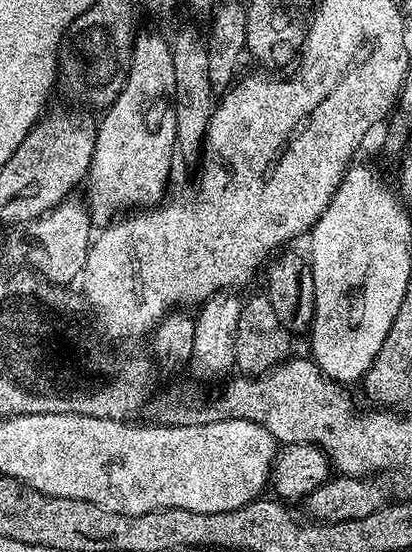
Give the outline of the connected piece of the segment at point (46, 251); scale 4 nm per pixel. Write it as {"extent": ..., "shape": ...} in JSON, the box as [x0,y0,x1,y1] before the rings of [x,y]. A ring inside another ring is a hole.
{"extent":[19,193,94,285],"shape":[[[73,193],[51,212],[29,222],[19,238],[26,239],[26,253],[32,253],[34,257],[31,264],[33,268],[52,283],[70,285],[84,272],[85,261],[92,246],[92,230],[94,224],[90,219],[87,202],[81,196],[79,198],[79,194]]]}

